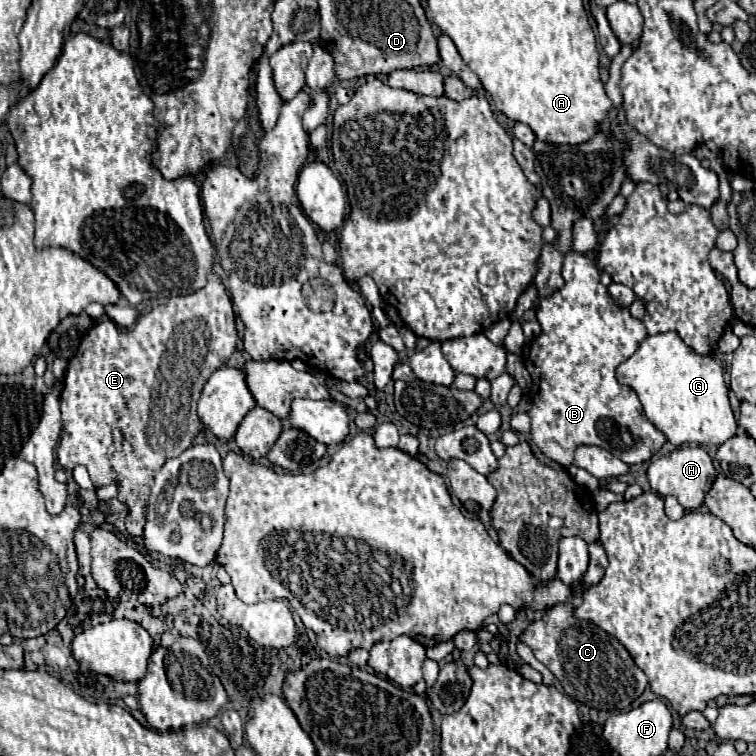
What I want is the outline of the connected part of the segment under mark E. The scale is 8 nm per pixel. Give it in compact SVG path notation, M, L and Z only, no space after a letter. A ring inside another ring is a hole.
M210 273L206 287L184 297L172 297L168 305L160 305L142 315L132 329L120 329L114 321L104 317L84 335L80 349L70 359L62 389L64 429L58 447L58 461L64 469L84 465L96 487L114 481L118 483L118 499L130 509L126 519L130 535L142 535L146 501L150 487L154 485L154 473L170 457L186 451L202 431L202 423L196 413L198 397L208 377L218 367L226 365L236 345L238 331L232 301L220 277Z

